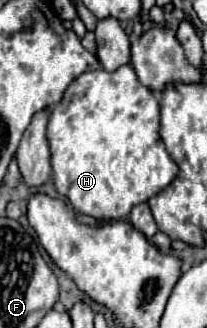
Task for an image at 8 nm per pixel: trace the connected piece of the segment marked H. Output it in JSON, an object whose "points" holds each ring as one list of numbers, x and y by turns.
{"points":[[130,65,108,73,104,69,78,75,66,89,48,121,48,143,52,153,52,177,60,195,68,197,74,211,92,215,98,221,126,219,134,205,146,203,178,175,178,165,170,159,160,139,160,107,148,87,144,87]]}

